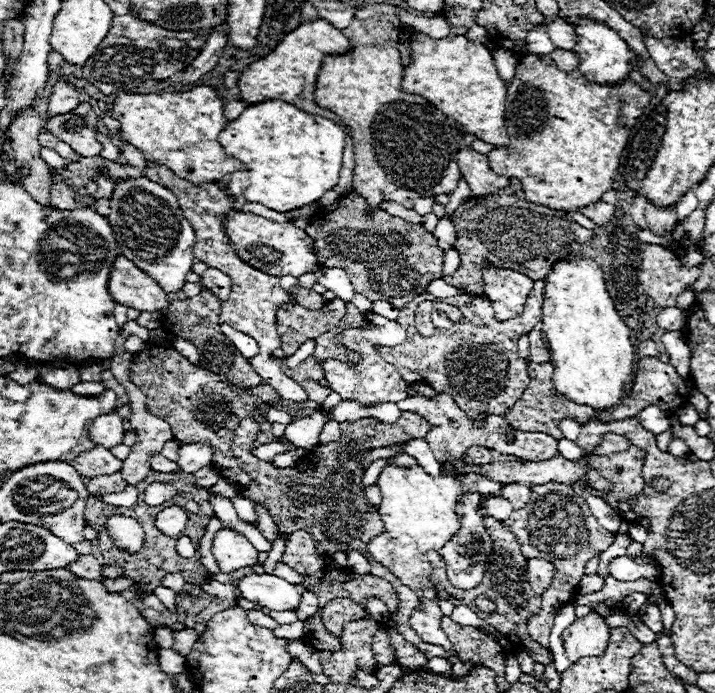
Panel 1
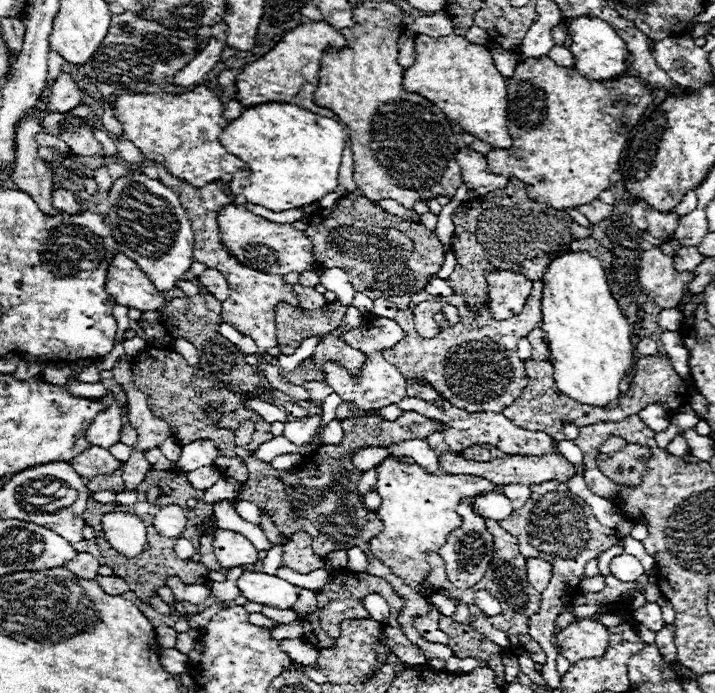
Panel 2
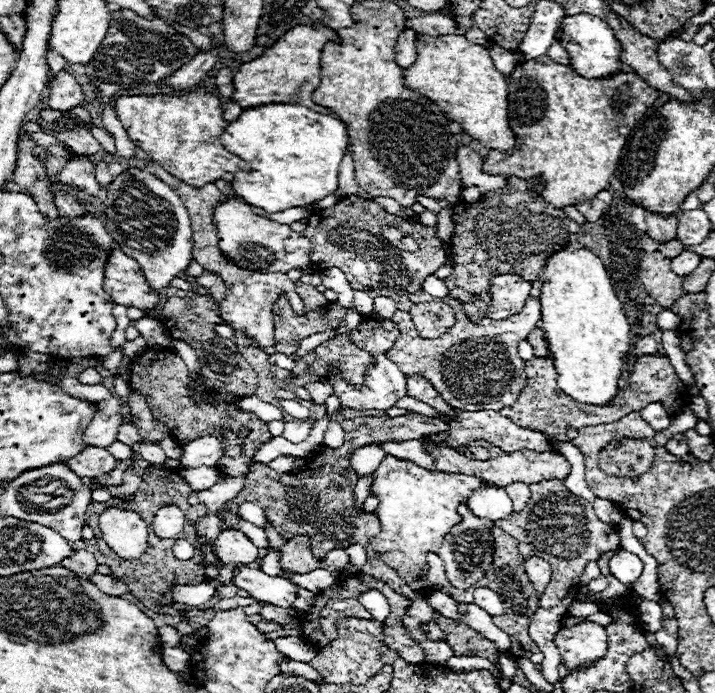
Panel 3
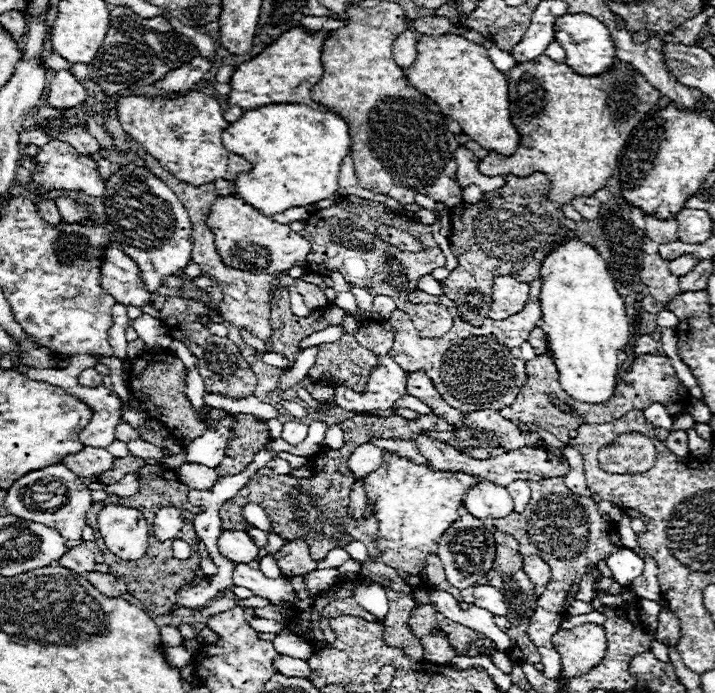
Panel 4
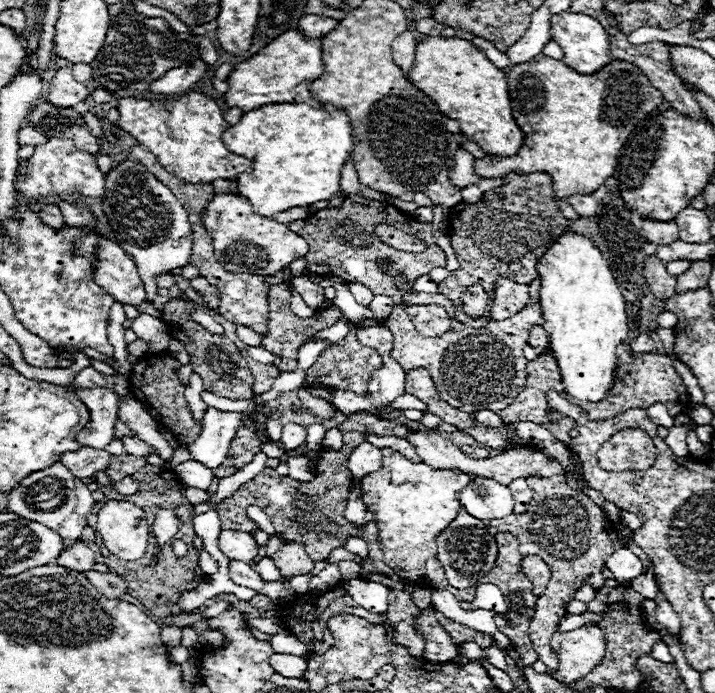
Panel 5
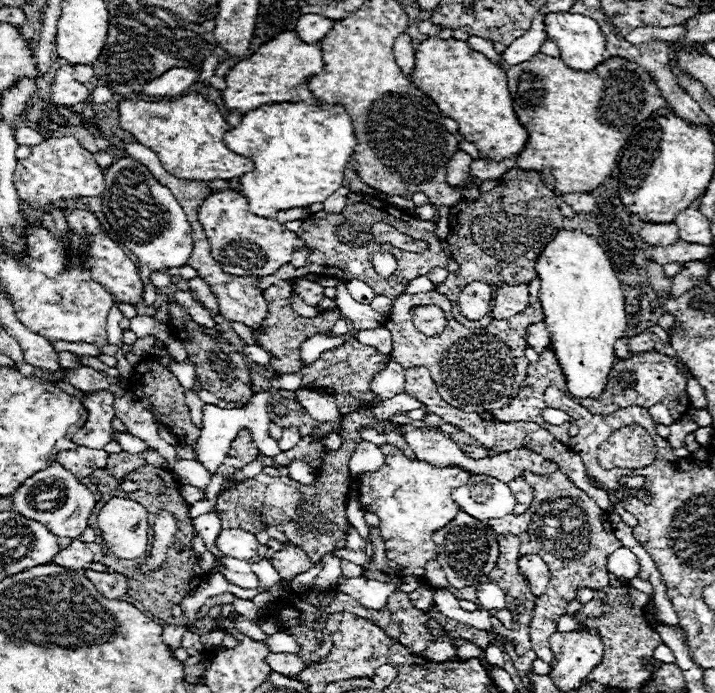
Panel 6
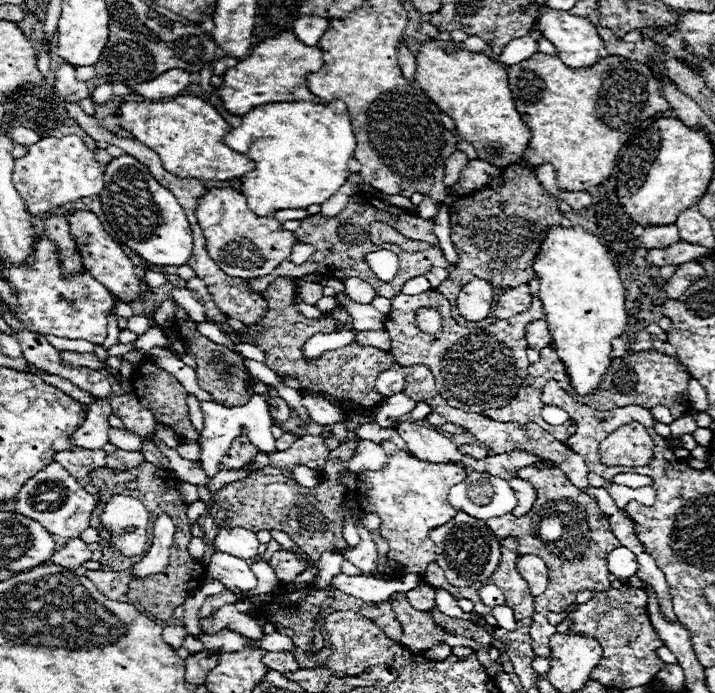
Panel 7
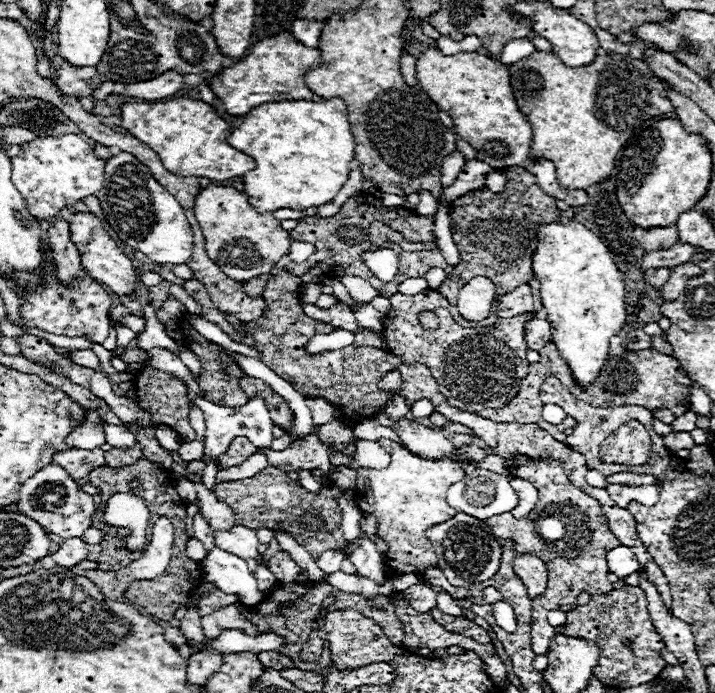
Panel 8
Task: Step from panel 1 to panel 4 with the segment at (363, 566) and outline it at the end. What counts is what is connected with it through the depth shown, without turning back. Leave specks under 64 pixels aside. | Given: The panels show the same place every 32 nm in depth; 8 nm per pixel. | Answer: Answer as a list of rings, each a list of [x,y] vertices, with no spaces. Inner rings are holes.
[[[358,540],[348,542],[346,550],[352,554],[352,560],[356,560],[356,562],[360,562],[360,564],[368,560],[368,548],[366,548],[362,542],[358,542]]]

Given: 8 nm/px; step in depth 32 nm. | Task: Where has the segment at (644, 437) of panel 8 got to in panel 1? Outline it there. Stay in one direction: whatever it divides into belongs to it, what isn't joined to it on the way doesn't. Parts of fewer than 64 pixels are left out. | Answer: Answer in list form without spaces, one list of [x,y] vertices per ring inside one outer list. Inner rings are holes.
[[[630,446],[624,452],[614,452],[614,454],[606,454],[606,456],[594,456],[590,460],[590,464],[606,478],[614,484],[614,488],[610,490],[610,494],[602,496],[598,492],[594,492],[590,486],[588,490],[600,498],[604,498],[612,508],[618,510],[618,514],[624,520],[634,522],[636,514],[630,510],[628,498],[642,490],[644,480],[642,480],[642,464],[644,464],[644,450]]]

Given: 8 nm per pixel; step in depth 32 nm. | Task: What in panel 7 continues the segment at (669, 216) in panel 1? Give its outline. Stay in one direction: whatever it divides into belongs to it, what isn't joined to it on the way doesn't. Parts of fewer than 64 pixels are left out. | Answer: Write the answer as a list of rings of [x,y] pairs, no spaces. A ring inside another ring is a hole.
[[[668,224],[668,226],[646,226],[642,236],[640,236],[640,242],[644,244],[646,250],[652,250],[652,248],[666,248],[674,242],[678,242],[680,236],[678,236],[678,228],[676,224]]]

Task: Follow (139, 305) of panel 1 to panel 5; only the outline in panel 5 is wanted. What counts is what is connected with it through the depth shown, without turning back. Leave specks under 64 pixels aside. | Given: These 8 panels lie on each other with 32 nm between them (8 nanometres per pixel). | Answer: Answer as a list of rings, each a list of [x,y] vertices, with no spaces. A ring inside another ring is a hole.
[[[106,236],[98,238],[98,266],[94,266],[94,278],[98,278],[98,284],[112,294],[116,302],[132,306],[146,302],[144,284],[134,260]]]

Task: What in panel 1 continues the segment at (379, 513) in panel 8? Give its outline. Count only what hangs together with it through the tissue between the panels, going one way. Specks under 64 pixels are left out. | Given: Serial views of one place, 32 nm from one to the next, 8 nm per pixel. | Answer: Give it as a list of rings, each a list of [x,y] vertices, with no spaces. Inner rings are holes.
[[[388,460],[388,464],[382,468],[376,484],[382,494],[382,504],[378,512],[384,522],[384,532],[372,538],[372,542],[368,544],[368,552],[380,564],[390,568],[390,572],[398,576],[402,584],[410,586],[416,592],[416,596],[424,602],[424,610],[422,612],[416,610],[410,618],[410,626],[418,632],[418,636],[428,644],[444,646],[446,650],[450,650],[450,658],[458,660],[448,636],[440,628],[440,618],[444,614],[440,612],[434,600],[438,590],[428,580],[432,574],[432,566],[426,558],[426,552],[440,550],[452,538],[452,534],[460,528],[460,518],[456,516],[454,506],[458,504],[458,498],[462,494],[468,494],[468,492],[498,494],[502,490],[502,484],[480,474],[466,474],[462,480],[446,474],[440,474],[438,478],[434,478],[428,472],[424,472],[420,466],[402,468],[402,466],[394,466],[392,460]]]

